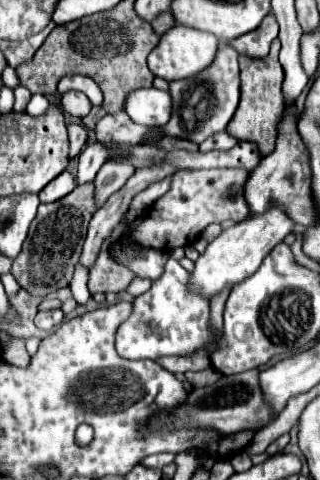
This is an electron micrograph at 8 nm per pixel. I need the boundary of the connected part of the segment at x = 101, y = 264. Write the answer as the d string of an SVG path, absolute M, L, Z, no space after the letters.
M119 223L115 227L115 231L111 231L111 239L107 239L107 243L103 243L103 251L99 251L99 259L95 261L95 267L91 267L91 275L89 275L91 295L123 291L129 285L129 281L135 279L135 275L131 271L127 271L127 267L123 267L121 263L115 263L115 259L111 259L111 247L115 245L115 239L119 239L119 235L123 235L123 231L127 231L127 225Z

